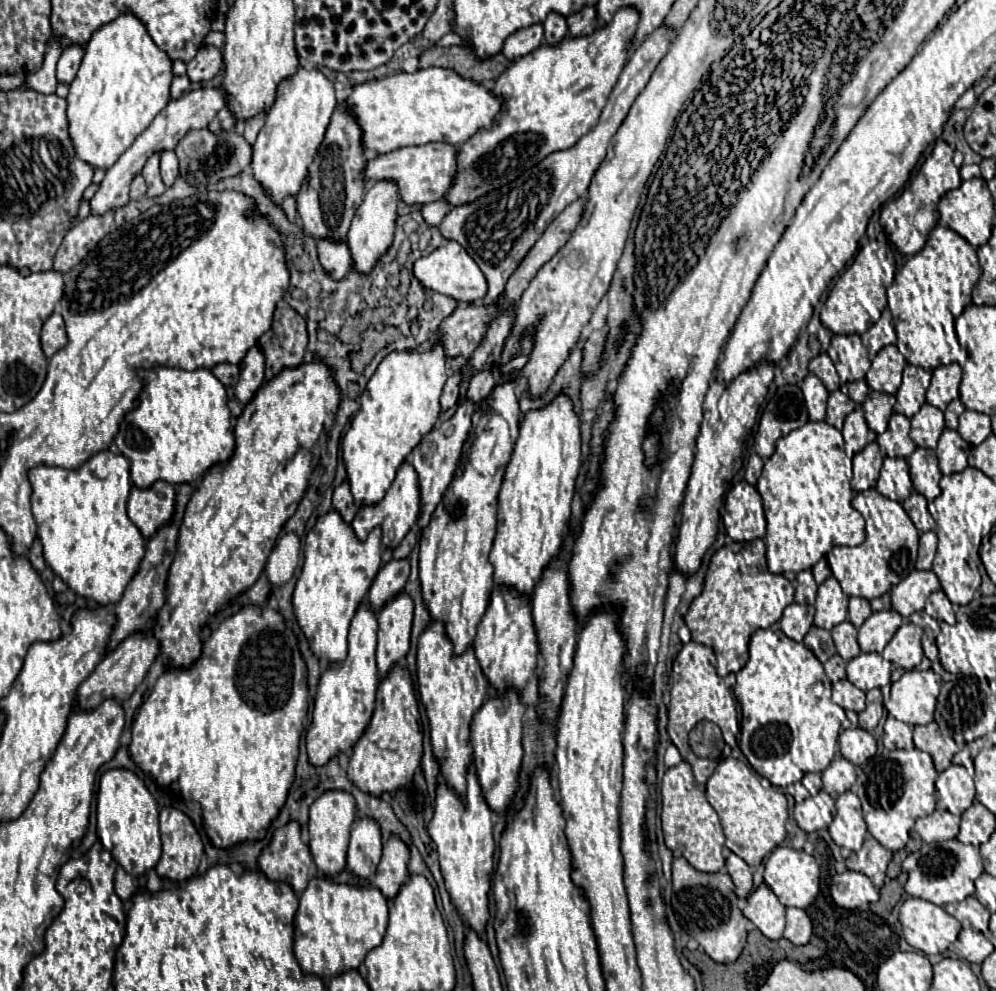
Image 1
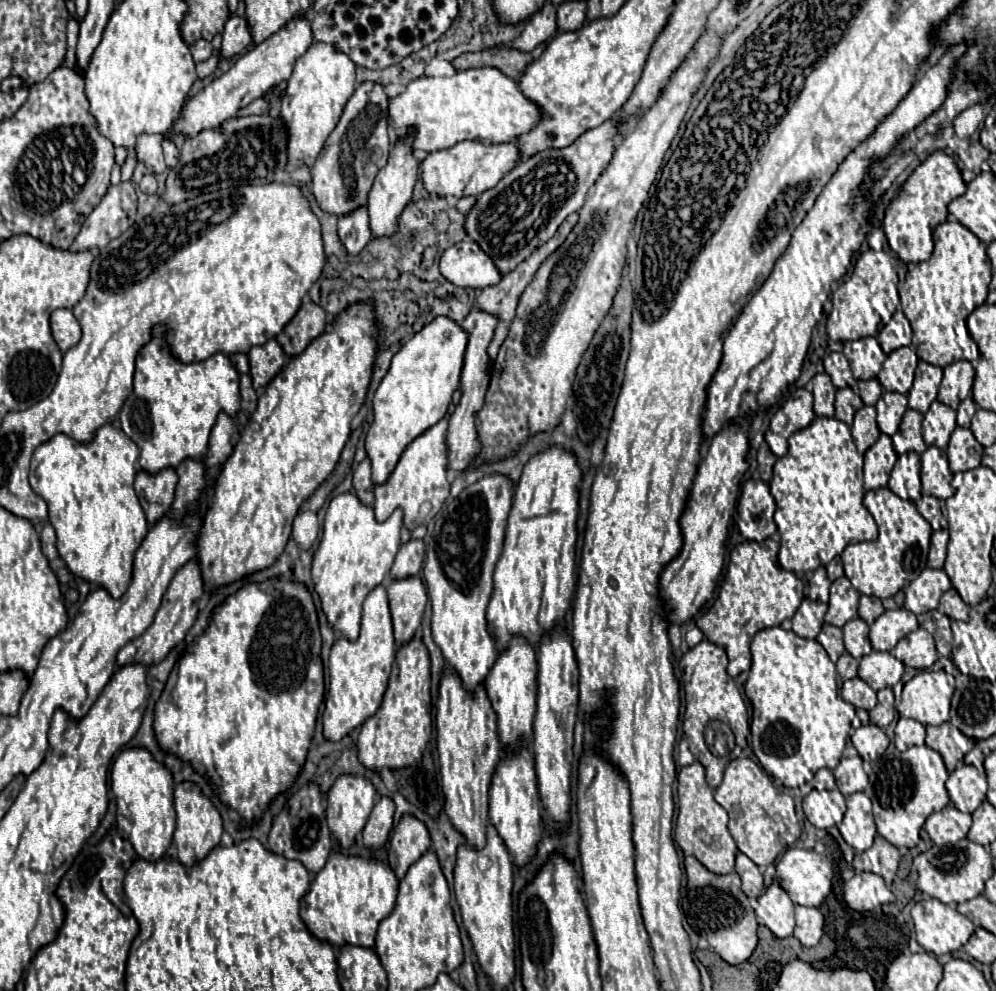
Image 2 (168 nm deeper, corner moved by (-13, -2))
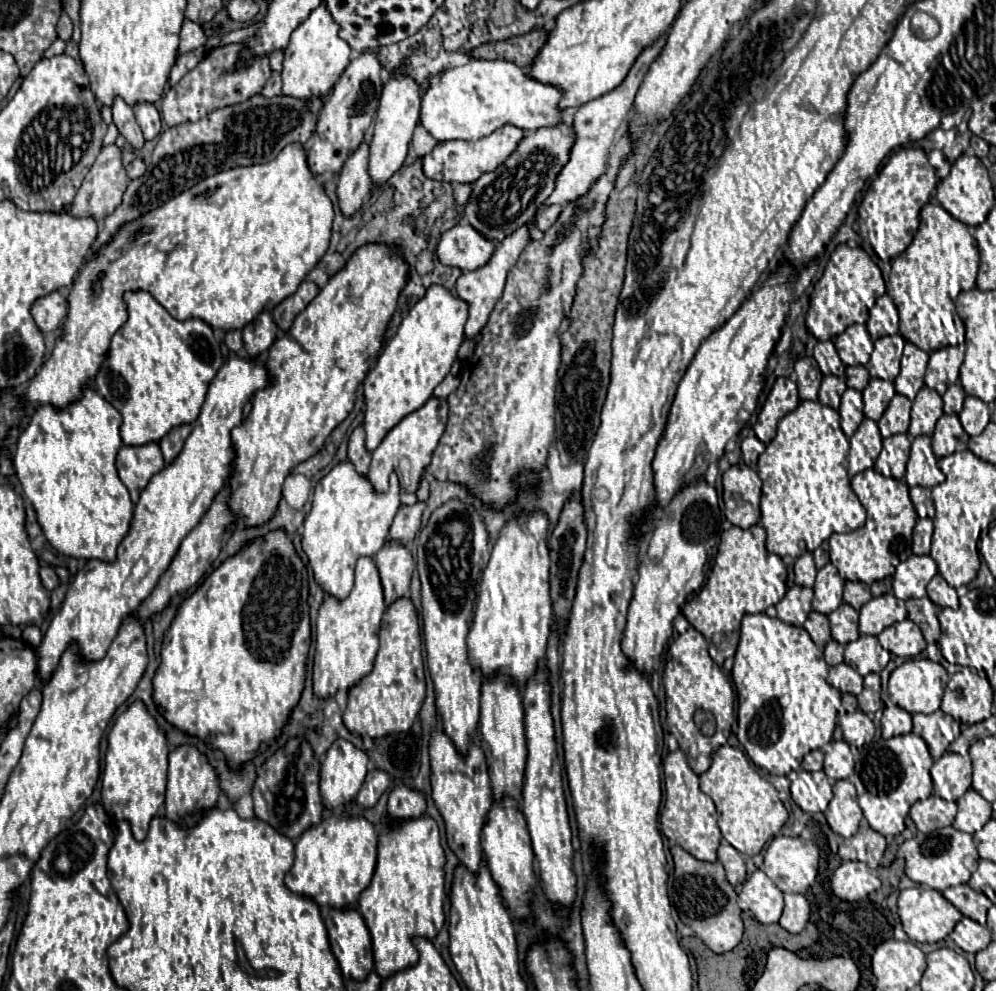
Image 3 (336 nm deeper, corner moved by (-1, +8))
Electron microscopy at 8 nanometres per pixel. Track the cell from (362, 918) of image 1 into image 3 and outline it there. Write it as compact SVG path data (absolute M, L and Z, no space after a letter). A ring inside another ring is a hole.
M330 814L328 818L324 818L320 824L310 826L308 830L302 832L302 836L296 842L296 858L294 858L294 866L290 868L290 872L286 874L286 886L296 892L296 894L306 894L310 898L314 898L314 902L318 906L332 906L332 908L352 908L356 906L356 898L360 896L360 892L368 886L368 882L372 880L374 874L374 866L376 866L376 828L374 824L370 824L364 816L352 818L348 814Z

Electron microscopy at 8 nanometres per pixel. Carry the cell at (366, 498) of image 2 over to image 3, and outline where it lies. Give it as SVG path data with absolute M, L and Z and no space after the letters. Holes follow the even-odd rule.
M356 426L354 432L350 434L350 442L348 442L348 460L356 466L356 472L366 476L368 474L368 466L370 466L370 452L364 446L364 428Z

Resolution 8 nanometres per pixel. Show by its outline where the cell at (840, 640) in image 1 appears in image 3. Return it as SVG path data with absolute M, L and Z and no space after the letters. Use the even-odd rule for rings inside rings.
M840 604L832 614L828 614L832 626L832 638L840 644L848 644L860 636L858 632L858 612L848 606Z

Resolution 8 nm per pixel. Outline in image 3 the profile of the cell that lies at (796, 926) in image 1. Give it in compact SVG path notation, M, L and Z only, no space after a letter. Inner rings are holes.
M784 894L784 912L780 918L780 926L786 928L792 934L798 934L804 930L810 916L810 904L800 894Z

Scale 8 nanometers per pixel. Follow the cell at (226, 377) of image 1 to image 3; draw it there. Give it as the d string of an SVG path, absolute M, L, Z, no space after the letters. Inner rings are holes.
M228 330L226 332L226 346L230 352L240 352L244 348L244 342L242 342L242 330Z

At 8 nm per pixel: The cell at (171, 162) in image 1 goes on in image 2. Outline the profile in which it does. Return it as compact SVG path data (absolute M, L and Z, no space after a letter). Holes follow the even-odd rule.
M164 138L162 148L164 148L164 158L166 158L168 168L170 168L170 170L176 168L176 164L178 164L178 160L180 160L180 150L174 146L174 142L172 142L170 138Z

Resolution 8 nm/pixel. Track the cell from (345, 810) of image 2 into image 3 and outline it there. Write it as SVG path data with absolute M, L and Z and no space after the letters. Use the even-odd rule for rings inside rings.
M338 738L326 752L320 768L320 794L324 806L338 810L356 798L366 778L368 756L352 742Z

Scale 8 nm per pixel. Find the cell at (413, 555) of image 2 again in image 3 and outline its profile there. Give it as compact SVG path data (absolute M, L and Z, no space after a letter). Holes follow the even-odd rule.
M416 502L414 506L400 506L390 526L390 538L406 546L412 546L412 540L420 528L424 508L426 508L426 502Z

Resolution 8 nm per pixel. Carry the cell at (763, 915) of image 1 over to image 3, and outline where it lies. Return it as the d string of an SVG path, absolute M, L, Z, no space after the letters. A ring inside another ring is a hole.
M756 870L738 895L737 903L742 911L749 911L762 924L774 924L782 914L782 892L776 884L760 870Z

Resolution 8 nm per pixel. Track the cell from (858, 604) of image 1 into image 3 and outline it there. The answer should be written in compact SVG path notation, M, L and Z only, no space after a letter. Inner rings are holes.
M846 582L844 586L844 602L850 604L854 610L860 610L872 598L870 586L864 582Z

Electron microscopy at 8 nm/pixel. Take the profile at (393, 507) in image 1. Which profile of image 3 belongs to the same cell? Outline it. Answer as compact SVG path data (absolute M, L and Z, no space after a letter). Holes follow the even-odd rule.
M432 396L422 408L414 410L406 418L402 418L378 444L378 448L372 452L372 464L368 472L368 480L372 482L376 492L388 490L388 476L390 472L396 472L400 478L400 486L408 492L416 492L420 476L426 474L426 466L432 460L432 452L438 446L440 436L444 434L444 426L448 420L448 402L446 398Z

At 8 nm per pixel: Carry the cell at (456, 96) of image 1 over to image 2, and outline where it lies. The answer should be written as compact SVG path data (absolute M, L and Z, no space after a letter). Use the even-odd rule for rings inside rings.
M470 68L460 70L454 76L448 78L418 78L412 80L406 90L394 98L388 98L388 116L390 116L390 128L396 134L396 140L408 136L408 132L414 132L412 148L424 150L424 152L436 152L442 148L450 148L464 140L476 140L482 144L502 144L512 142L516 136L530 132L538 120L540 110L522 96L518 90L518 84L504 76L496 68Z

